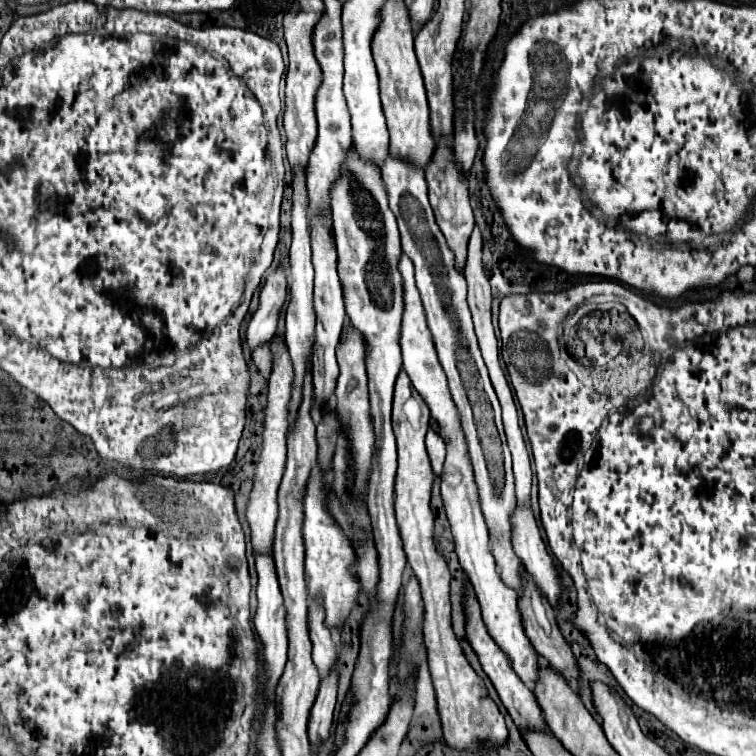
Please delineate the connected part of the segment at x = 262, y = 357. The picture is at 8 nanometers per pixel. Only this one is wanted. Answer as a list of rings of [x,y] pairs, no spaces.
[[[265,343],[265,345],[261,345],[261,347],[257,347],[253,351],[253,363],[251,365],[257,369],[257,373],[263,375],[265,381],[269,379],[269,373],[271,373],[271,351],[269,351],[269,343]]]

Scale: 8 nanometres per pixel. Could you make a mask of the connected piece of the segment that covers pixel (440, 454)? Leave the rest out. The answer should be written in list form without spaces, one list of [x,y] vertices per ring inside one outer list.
[[[435,431],[427,433],[427,453],[429,453],[429,459],[431,459],[433,473],[441,475],[443,461],[445,461],[445,441]]]

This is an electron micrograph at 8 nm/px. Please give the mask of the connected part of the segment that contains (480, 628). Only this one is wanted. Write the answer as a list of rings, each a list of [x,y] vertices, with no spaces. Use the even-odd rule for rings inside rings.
[[[469,589],[467,591],[467,603],[465,603],[465,611],[467,611],[467,637],[469,637],[469,643],[471,647],[475,649],[479,661],[481,661],[481,667],[483,671],[487,673],[487,677],[491,679],[491,683],[495,685],[505,709],[509,711],[511,719],[515,721],[517,729],[521,731],[521,735],[525,735],[527,731],[545,731],[547,729],[547,723],[543,719],[543,713],[535,701],[535,695],[531,689],[527,689],[523,685],[523,681],[519,681],[519,677],[515,675],[515,671],[511,669],[509,665],[509,659],[505,657],[505,653],[495,645],[495,641],[489,637],[485,625],[483,625],[483,619],[481,619],[481,611],[479,611],[479,605],[477,605],[477,599],[473,595],[473,591]]]

